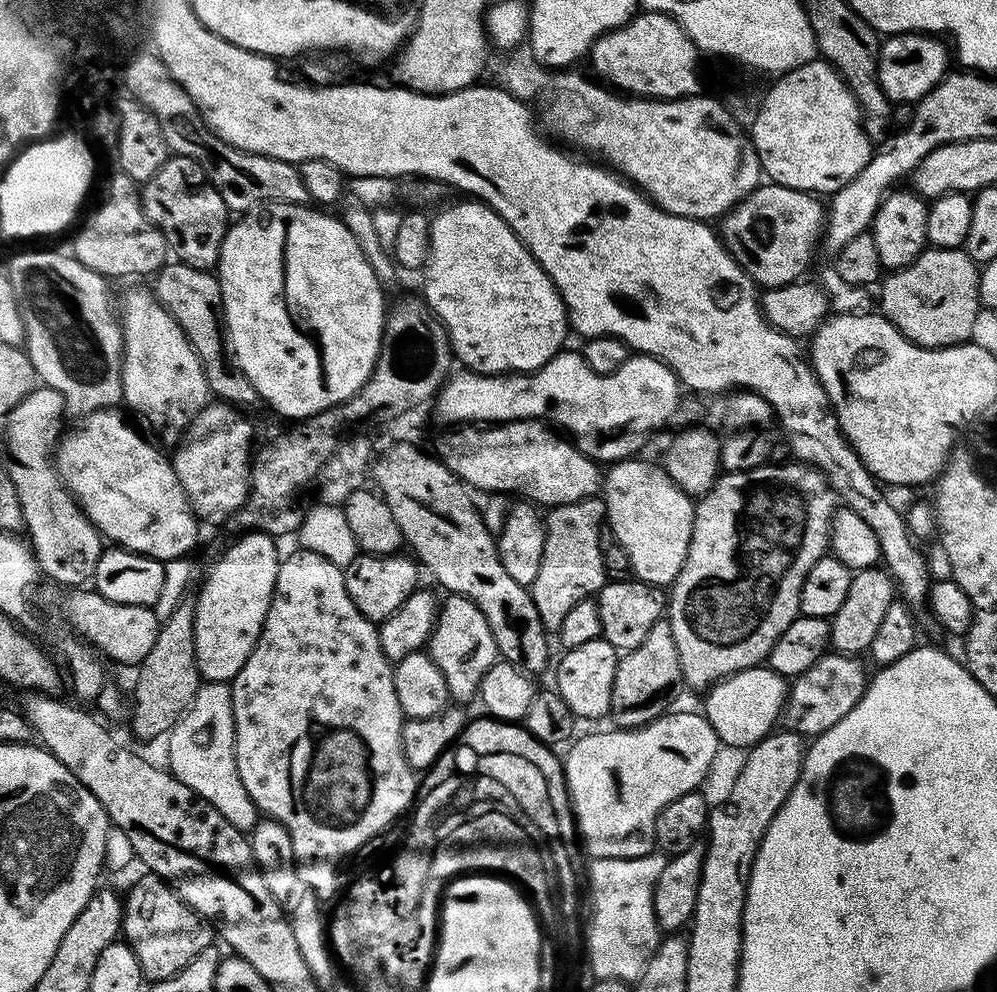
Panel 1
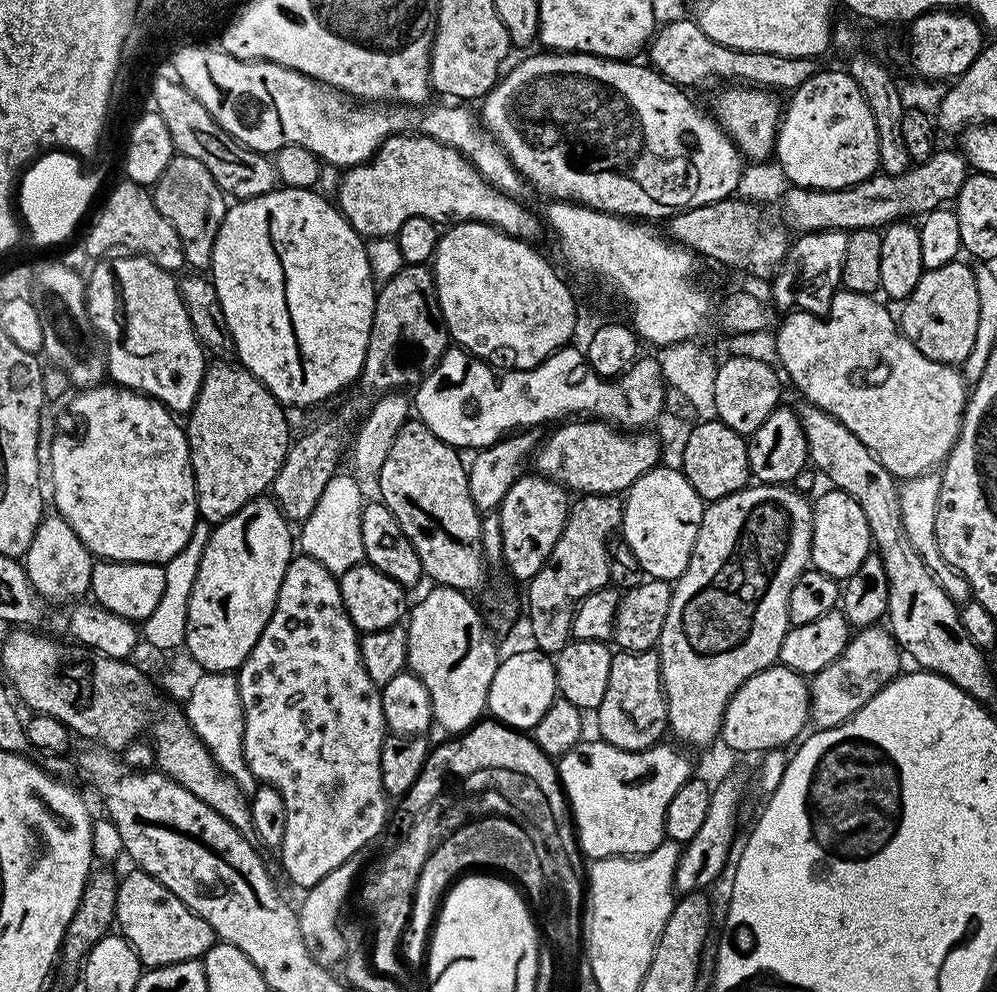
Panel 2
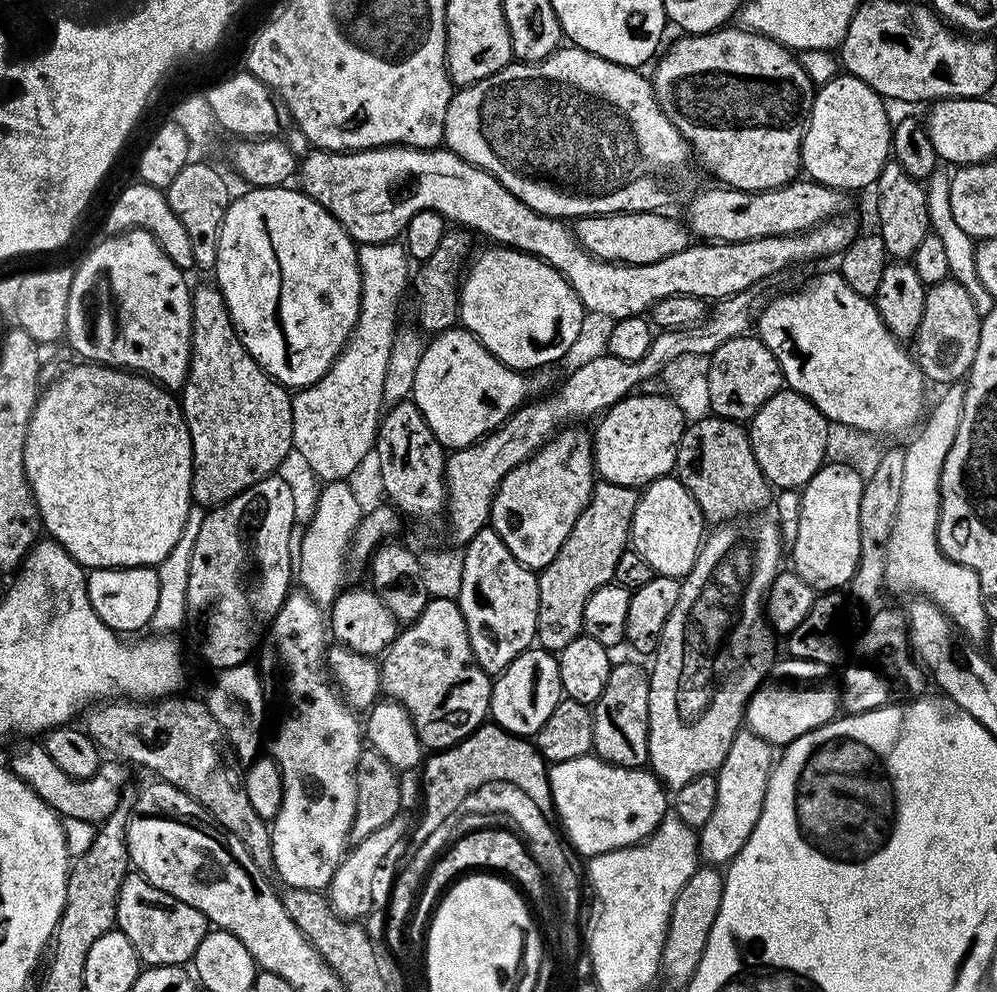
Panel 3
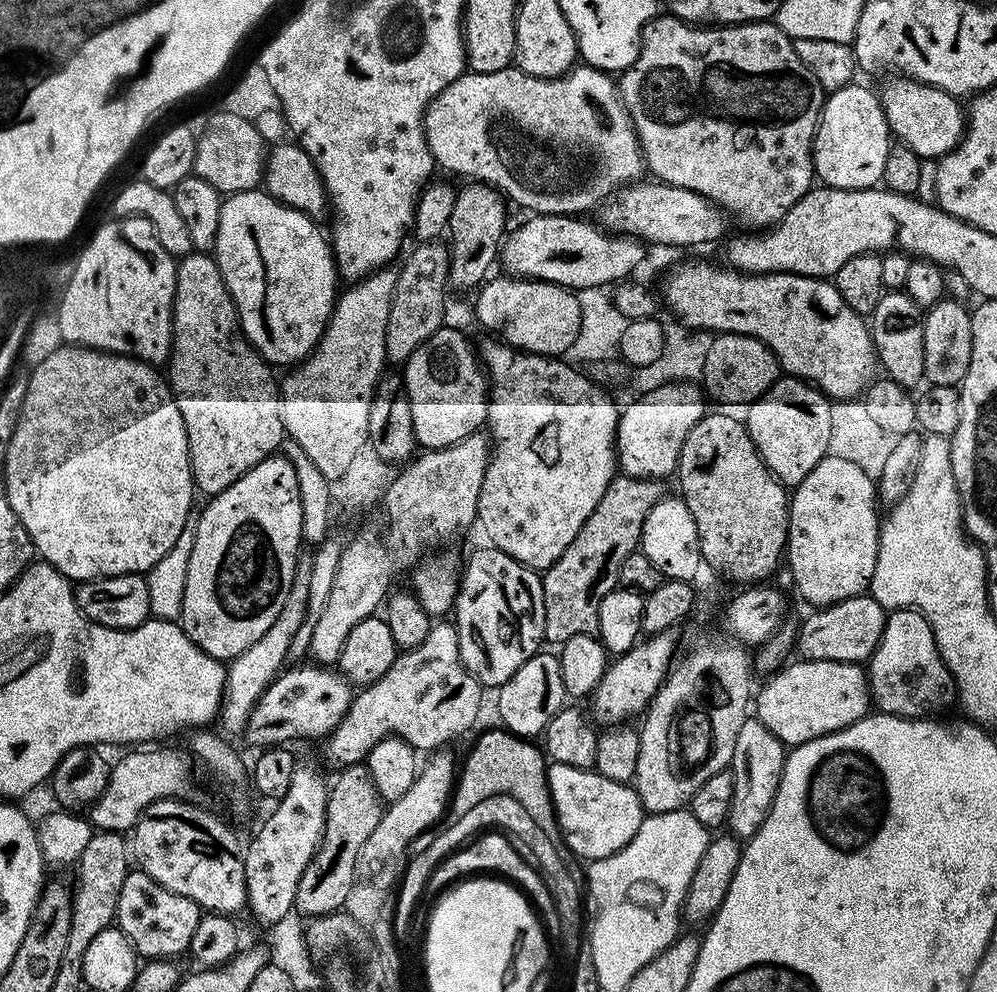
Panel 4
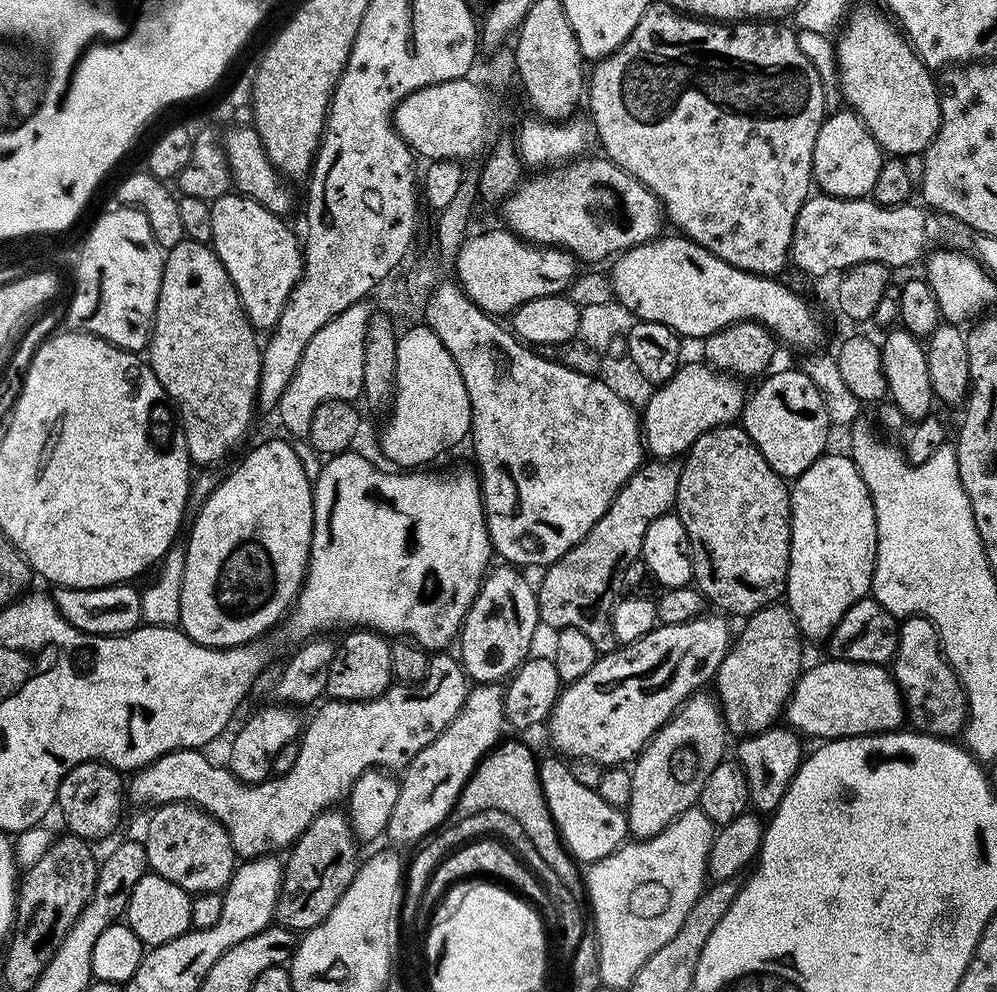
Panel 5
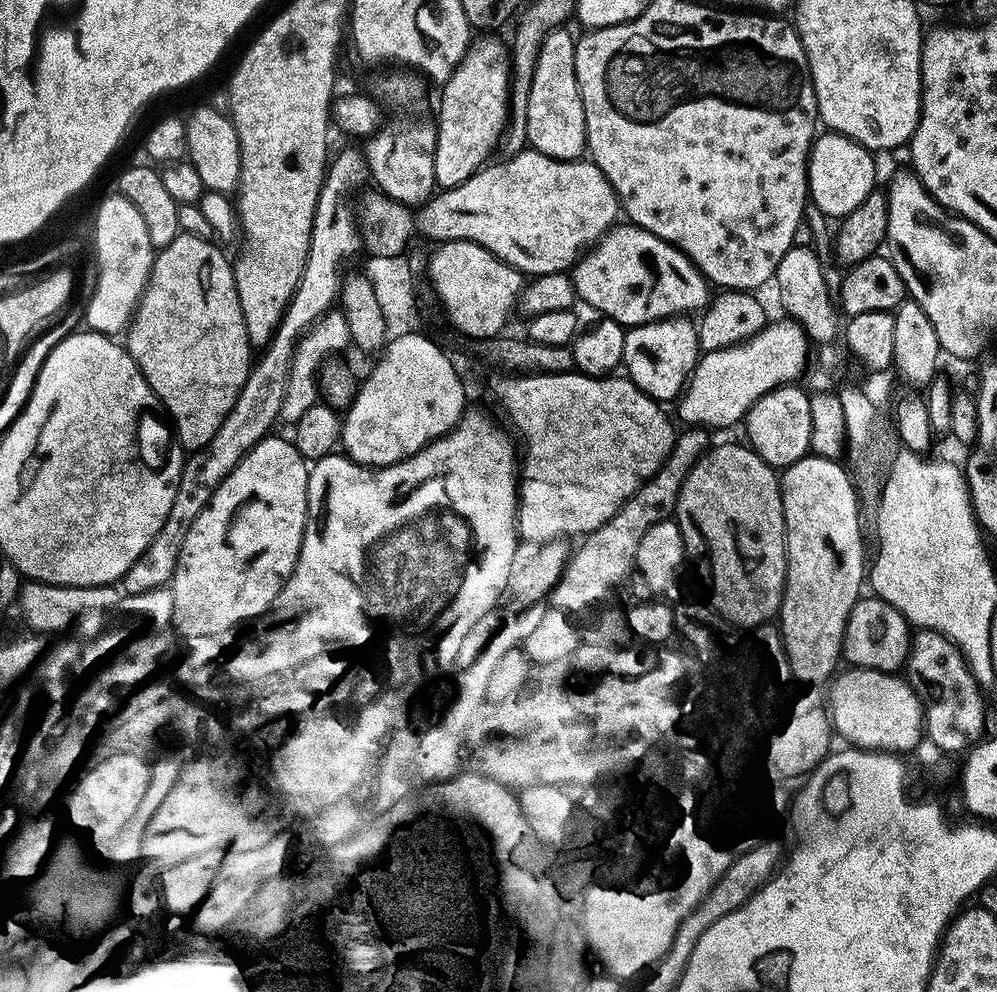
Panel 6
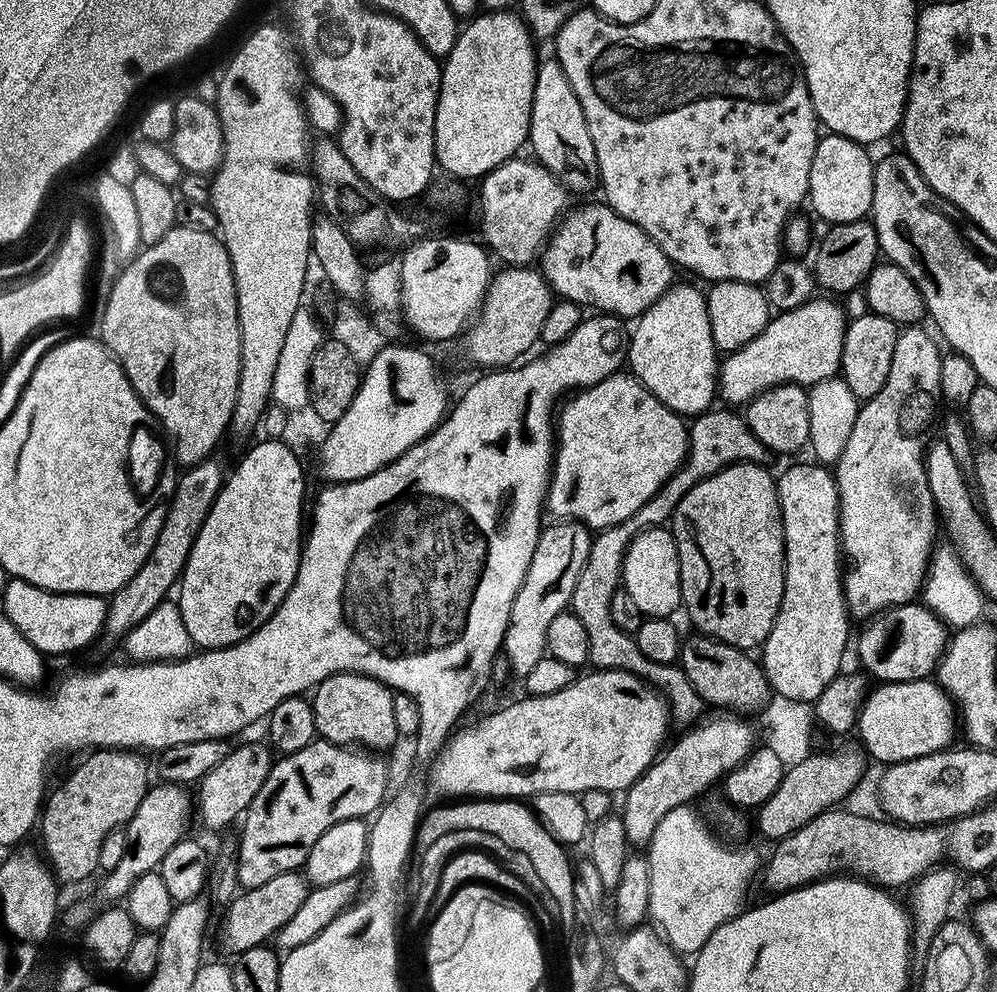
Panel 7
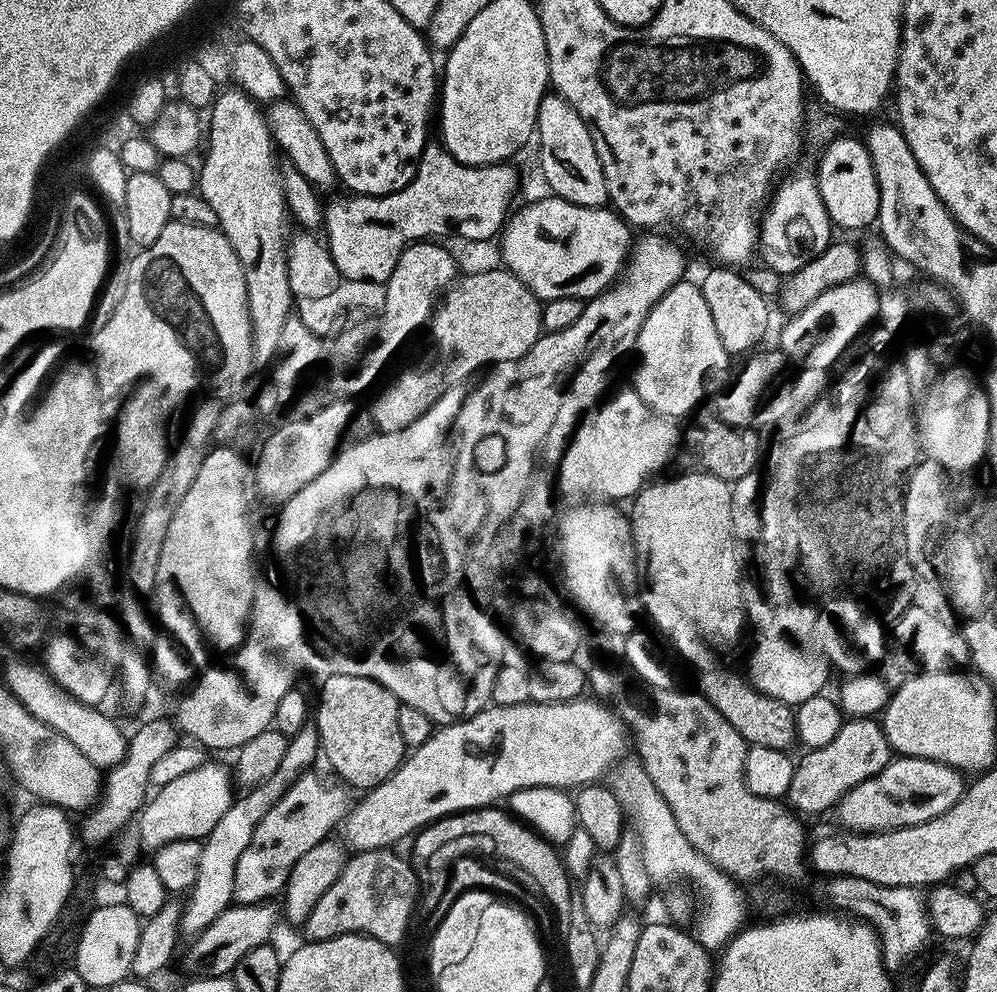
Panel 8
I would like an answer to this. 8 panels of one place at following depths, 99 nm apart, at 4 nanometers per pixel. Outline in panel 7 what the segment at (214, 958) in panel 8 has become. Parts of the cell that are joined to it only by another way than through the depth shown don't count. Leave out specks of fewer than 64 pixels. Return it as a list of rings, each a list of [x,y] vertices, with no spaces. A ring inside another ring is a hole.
[[[299,871],[287,872],[262,886],[243,889],[230,904],[224,916],[224,948],[231,954],[239,954],[259,944],[267,945],[286,926],[290,918],[301,909],[310,891],[310,885]]]

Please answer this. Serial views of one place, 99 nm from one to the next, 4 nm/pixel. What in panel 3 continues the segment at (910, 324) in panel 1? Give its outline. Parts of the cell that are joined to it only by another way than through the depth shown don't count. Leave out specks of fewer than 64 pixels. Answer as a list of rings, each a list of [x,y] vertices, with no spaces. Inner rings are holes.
[[[946,279],[925,291],[922,322],[914,337],[914,359],[925,381],[947,386],[967,377],[974,354],[978,354],[981,319],[974,308],[974,299],[955,279]]]

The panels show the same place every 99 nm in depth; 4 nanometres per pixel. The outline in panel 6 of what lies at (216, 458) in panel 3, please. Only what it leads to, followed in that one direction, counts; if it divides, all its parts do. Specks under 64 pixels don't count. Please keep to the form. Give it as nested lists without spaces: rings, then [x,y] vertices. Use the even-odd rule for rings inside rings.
[[[180,233],[155,255],[147,286],[125,331],[124,345],[169,416],[180,414],[184,408],[196,408],[202,412],[202,418],[214,418],[216,436],[240,397],[242,386],[251,372],[254,352],[246,334],[241,302],[238,301],[235,269],[214,245],[213,241]]]

